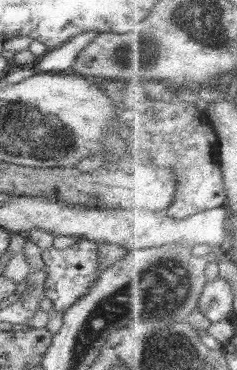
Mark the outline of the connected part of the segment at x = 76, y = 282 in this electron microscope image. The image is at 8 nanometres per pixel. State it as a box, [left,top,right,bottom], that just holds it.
[42,238,104,312]

